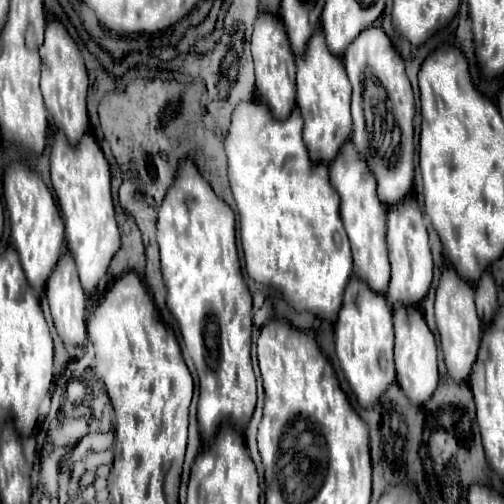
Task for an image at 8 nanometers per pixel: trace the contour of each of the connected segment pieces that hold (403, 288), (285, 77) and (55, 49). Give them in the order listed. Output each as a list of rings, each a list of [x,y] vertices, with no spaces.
[[[406,196],[402,202],[388,206],[388,252],[392,264],[392,280],[388,286],[390,304],[420,304],[432,282],[432,254],[428,230],[414,196]]]
[[[260,10],[256,24],[254,24],[254,34],[252,34],[252,56],[254,56],[254,66],[256,66],[256,92],[258,96],[268,104],[272,114],[278,120],[284,120],[290,116],[290,110],[296,102],[296,64],[294,64],[294,52],[288,44],[288,34],[286,28],[280,20],[278,14],[272,14],[268,10]]]
[[[50,18],[44,30],[42,44],[42,96],[44,104],[50,112],[52,126],[60,128],[70,144],[78,144],[80,136],[88,130],[88,114],[86,114],[86,92],[88,92],[88,72],[82,60],[82,52],[78,44],[72,40],[68,30],[58,18]]]

